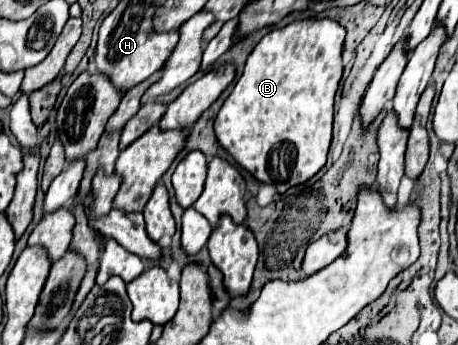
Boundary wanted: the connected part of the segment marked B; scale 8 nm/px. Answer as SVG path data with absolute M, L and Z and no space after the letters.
M298 20L268 32L246 60L244 72L222 104L214 132L218 144L258 182L272 184L278 194L306 184L324 164L332 140L332 104L342 78L342 44L346 30L336 20Z

